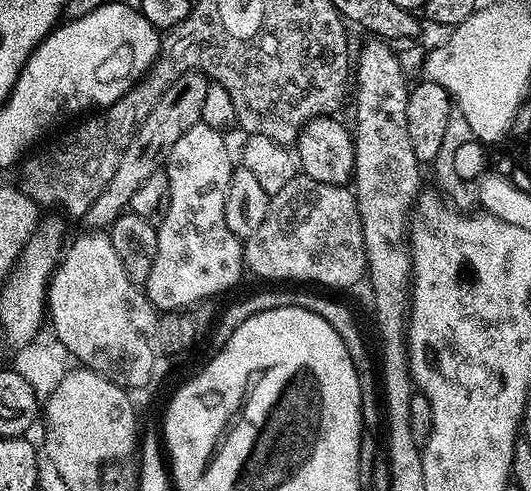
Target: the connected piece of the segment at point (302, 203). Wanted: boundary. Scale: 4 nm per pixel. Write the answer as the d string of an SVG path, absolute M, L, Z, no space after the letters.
M296 175L292 183L287 183L284 191L273 194L268 207L268 215L264 215L264 223L252 231L252 235L244 241L244 265L258 277L267 277L270 283L306 283L302 281L315 281L318 285L331 285L334 289L346 289L349 285L354 285L358 280L365 278L368 273L366 264L366 248L364 247L364 231L360 223L360 211L354 198L353 192L346 185L333 185L332 183L316 183L316 179L305 175Z

